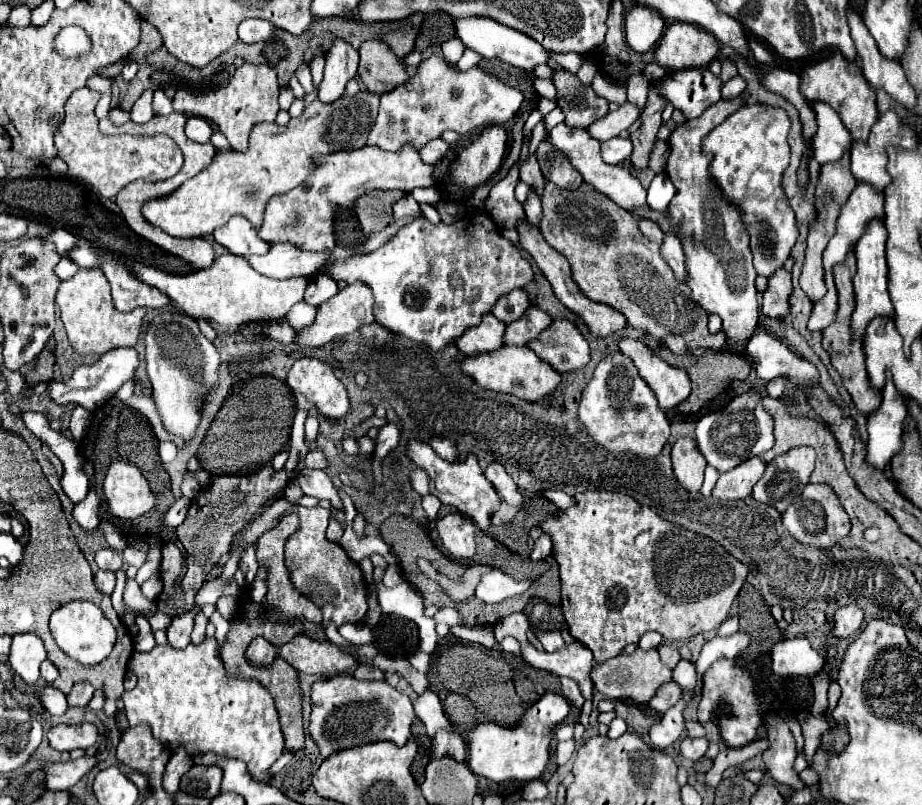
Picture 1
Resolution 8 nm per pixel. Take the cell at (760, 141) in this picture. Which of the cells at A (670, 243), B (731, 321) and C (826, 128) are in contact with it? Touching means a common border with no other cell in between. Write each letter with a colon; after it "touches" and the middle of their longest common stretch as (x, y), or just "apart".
A: apart
B: touches (720, 189)
C: apart

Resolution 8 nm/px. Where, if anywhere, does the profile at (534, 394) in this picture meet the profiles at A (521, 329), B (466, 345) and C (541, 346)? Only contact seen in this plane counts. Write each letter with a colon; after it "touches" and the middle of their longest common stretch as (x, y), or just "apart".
A: touches (515, 346)
B: touches (485, 354)
C: touches (543, 359)

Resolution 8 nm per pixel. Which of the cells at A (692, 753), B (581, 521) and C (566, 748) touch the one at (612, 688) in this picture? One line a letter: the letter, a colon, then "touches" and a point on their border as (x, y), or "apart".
A: apart
B: touches (607, 660)
C: apart

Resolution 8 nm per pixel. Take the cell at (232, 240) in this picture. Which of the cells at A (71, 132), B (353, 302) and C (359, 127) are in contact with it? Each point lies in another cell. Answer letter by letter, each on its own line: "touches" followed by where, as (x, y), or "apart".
A: apart
B: apart
C: touches (231, 218)

